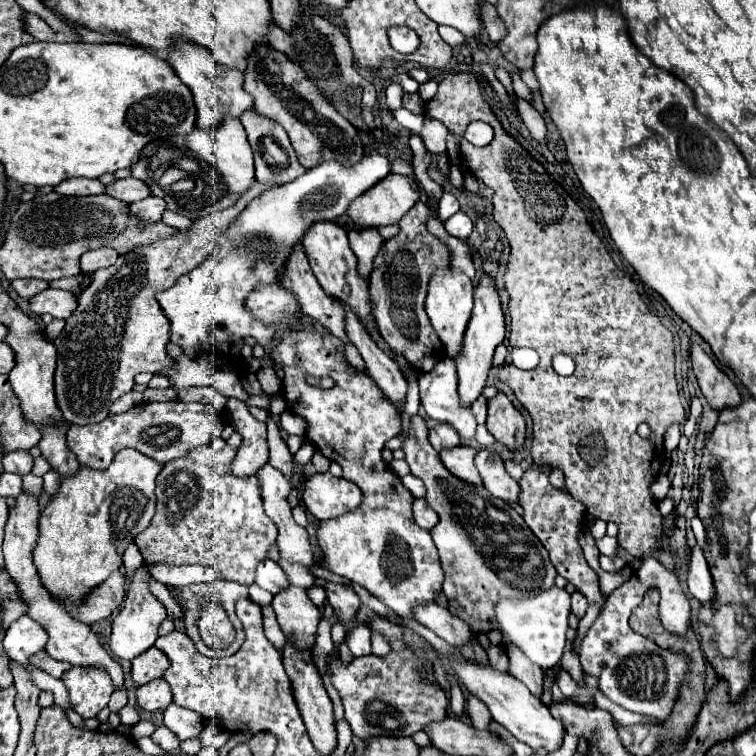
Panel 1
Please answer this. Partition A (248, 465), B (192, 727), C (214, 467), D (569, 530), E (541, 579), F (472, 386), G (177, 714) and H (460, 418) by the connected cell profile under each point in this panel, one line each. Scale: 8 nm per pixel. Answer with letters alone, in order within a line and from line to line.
A
B G
C
D
E
F
H

